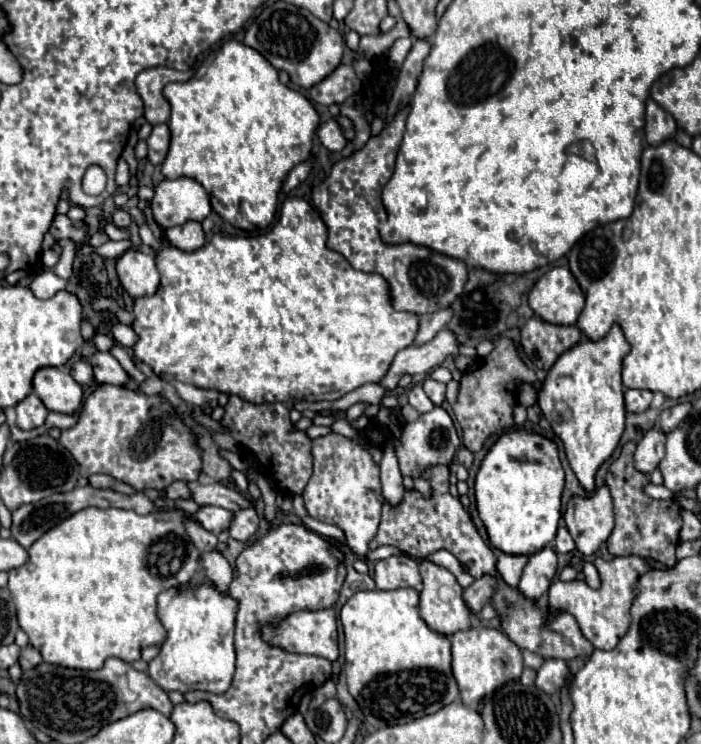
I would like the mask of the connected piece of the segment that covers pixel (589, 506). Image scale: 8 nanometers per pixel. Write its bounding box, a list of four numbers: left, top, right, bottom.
[564,486,614,556]

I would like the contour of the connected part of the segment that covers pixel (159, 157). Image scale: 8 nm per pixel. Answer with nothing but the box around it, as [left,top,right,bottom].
[146,124,170,164]

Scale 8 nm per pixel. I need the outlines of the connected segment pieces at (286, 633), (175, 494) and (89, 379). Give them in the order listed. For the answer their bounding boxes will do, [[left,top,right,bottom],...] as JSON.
[[262,608,338,660],[166,482,192,500],[70,360,94,384]]

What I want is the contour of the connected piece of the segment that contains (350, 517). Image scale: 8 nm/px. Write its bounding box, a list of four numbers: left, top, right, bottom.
[302,432,382,558]

